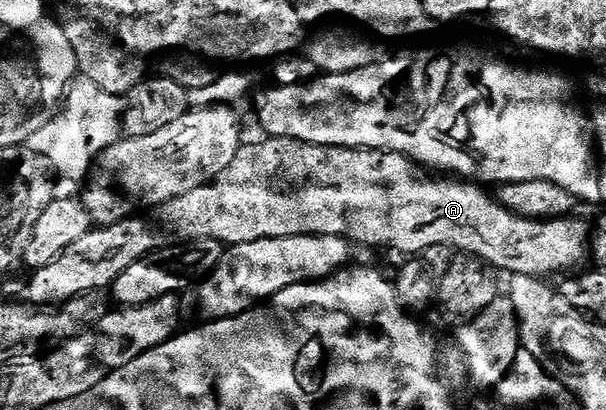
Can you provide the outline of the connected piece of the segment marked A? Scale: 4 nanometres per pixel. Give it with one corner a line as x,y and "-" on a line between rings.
273,136
263,139
264,140
258,141
257,144
245,143
238,150
238,154
234,154
234,162
230,162
230,166
226,166
226,170
222,170
222,174
218,174
214,179
208,181
208,183
198,186
198,190
190,190
190,194
182,194
170,202
160,204
157,208
145,211
143,214
126,218
122,222
93,227
92,231
84,234
82,238
78,238
78,242
74,242
73,245
69,246
62,255
54,258
54,262
50,262
50,266
35,269
35,271
29,275
32,277
24,284
23,303
28,306
59,306
70,302
75,296
100,294
103,288
104,291
111,289
112,284
118,278
118,274
123,274
128,267
134,266
134,262
142,262
142,258
146,258
152,252
157,252
159,248
172,248
176,244
190,244
194,240
216,240
219,244
231,246
241,244
242,242
258,242
262,238
342,236
345,240
356,246
359,246
359,244
369,244
372,248
393,248
396,252
424,252
427,248
440,248
443,244
449,244
450,247
457,248
455,250
457,253
465,256
476,256
481,262
488,265
489,268
495,270
497,273
508,272
507,275
509,277
534,276
537,278
552,278
548,276
556,275
556,277
559,277
561,274
568,274
573,270
579,269
581,267
579,264
582,263
584,259
586,261
589,259
589,221
587,224
584,220
576,220
577,218
561,218
558,220
531,220
530,218
522,218
518,214
506,210
506,206
502,206
496,201
495,195
493,195
491,191
487,192
487,190
484,189
487,187
481,186
476,182
469,182
464,178
445,178
440,174
429,174
421,165
417,164
415,160
409,160
408,157
403,156
401,152
381,152
379,148
331,148
330,146
322,146
321,144
307,144
301,140
287,140
285,136

